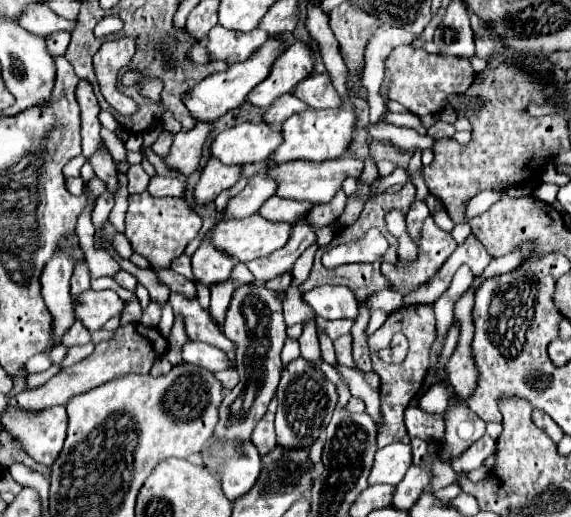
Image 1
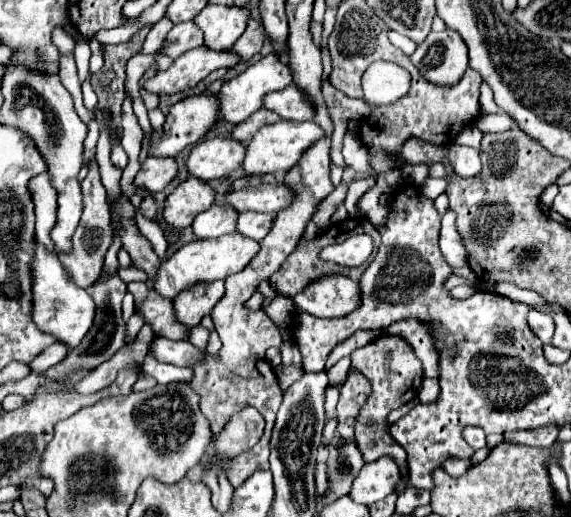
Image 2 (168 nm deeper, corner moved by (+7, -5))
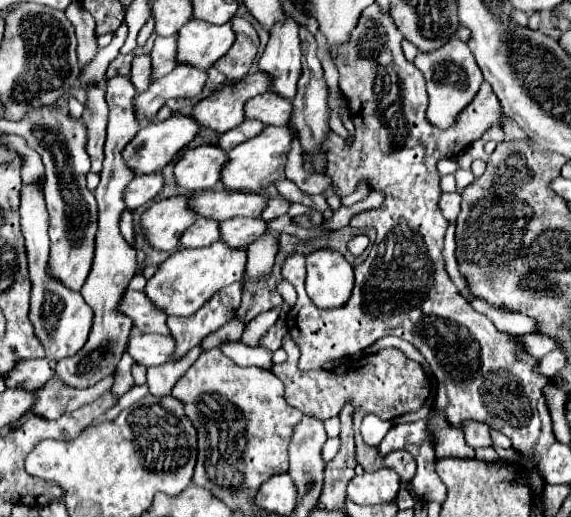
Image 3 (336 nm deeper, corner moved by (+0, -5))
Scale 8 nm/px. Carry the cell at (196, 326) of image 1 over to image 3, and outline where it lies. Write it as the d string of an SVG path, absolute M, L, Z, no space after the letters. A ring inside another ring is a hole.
M126 290L126 294L122 296L122 302L120 302L120 310L132 318L134 326L140 332L170 334L168 326L166 326L168 316L164 316L164 312L156 312L156 308L152 308L152 300L148 300L148 296L144 296L144 292Z

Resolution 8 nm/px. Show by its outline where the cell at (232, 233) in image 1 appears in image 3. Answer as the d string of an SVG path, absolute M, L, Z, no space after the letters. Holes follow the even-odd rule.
M218 240L216 244L210 244L206 248L182 248L178 252L174 252L166 262L160 264L158 272L148 280L146 284L146 296L158 306L162 308L168 316L192 316L214 292L218 292L220 288L242 280L246 270L246 248L228 248L228 244L224 244L222 240Z

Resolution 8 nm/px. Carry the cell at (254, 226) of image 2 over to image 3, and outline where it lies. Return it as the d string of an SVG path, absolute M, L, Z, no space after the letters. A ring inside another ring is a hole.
M262 218L224 220L220 222L220 232L222 232L222 240L232 248L250 246L266 232L266 222Z

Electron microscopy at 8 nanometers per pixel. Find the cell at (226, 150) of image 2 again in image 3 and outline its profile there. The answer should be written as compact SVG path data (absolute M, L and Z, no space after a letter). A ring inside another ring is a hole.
M216 144L188 148L174 166L176 184L188 192L210 190L220 180L224 164L228 164L228 154Z

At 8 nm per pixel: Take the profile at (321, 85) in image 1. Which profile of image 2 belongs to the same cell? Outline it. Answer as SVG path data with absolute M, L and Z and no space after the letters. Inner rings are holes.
M293 84L283 88L283 90L269 92L263 98L263 108L275 112L283 120L299 122L299 120L311 120L313 118L313 106L305 98L305 94L299 92Z

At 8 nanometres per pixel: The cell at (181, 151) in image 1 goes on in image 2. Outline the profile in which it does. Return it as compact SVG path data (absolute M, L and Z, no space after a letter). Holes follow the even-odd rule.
M145 158L133 184L149 192L161 192L175 178L175 174L177 174L175 158L169 158L169 160Z

